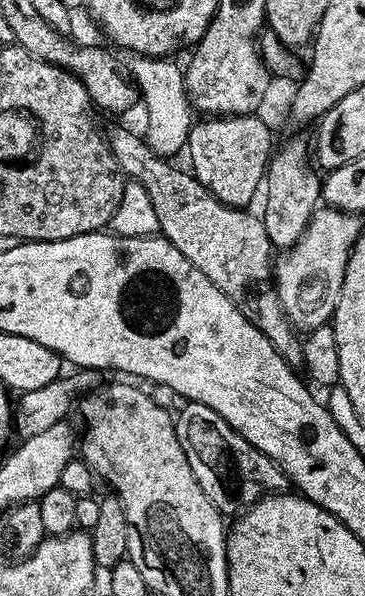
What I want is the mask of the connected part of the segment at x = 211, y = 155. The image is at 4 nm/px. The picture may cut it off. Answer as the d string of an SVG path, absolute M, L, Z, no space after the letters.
M254 114L201 118L189 129L188 167L208 192L232 208L248 209L256 196L258 199L269 167L269 158L275 151L273 132L259 117Z

